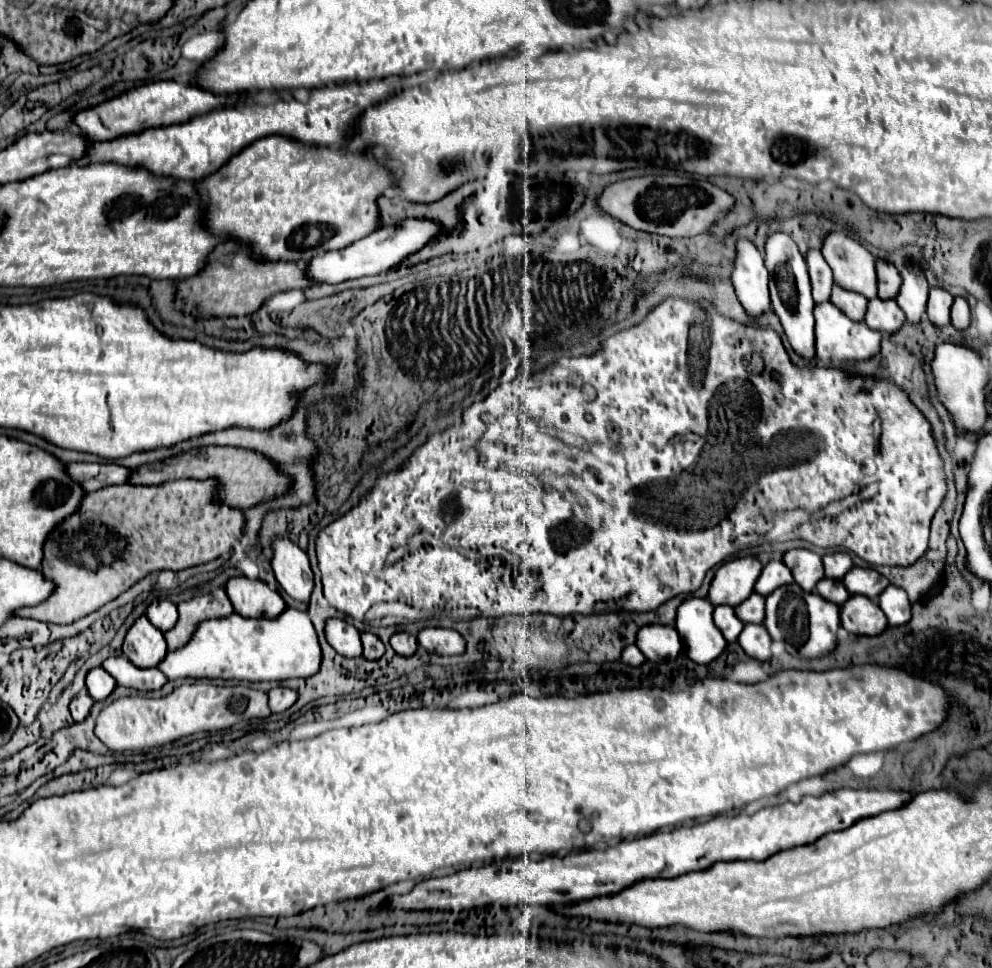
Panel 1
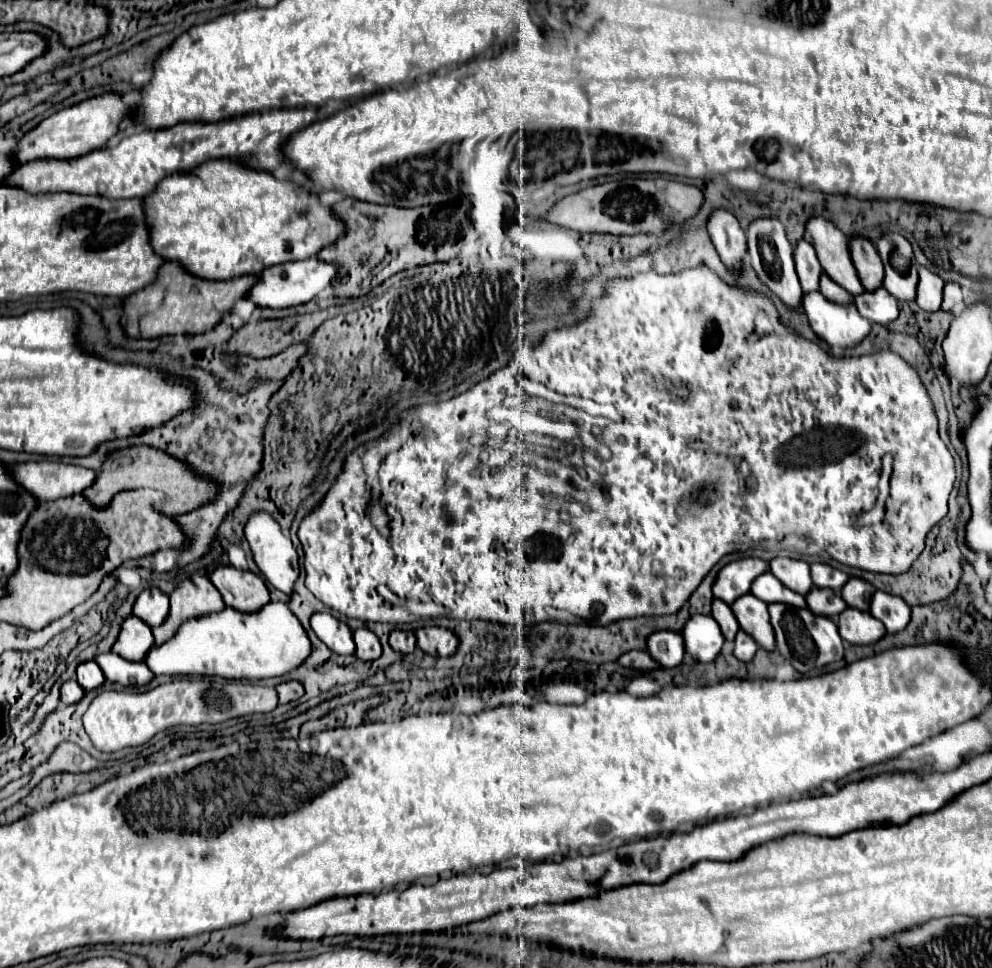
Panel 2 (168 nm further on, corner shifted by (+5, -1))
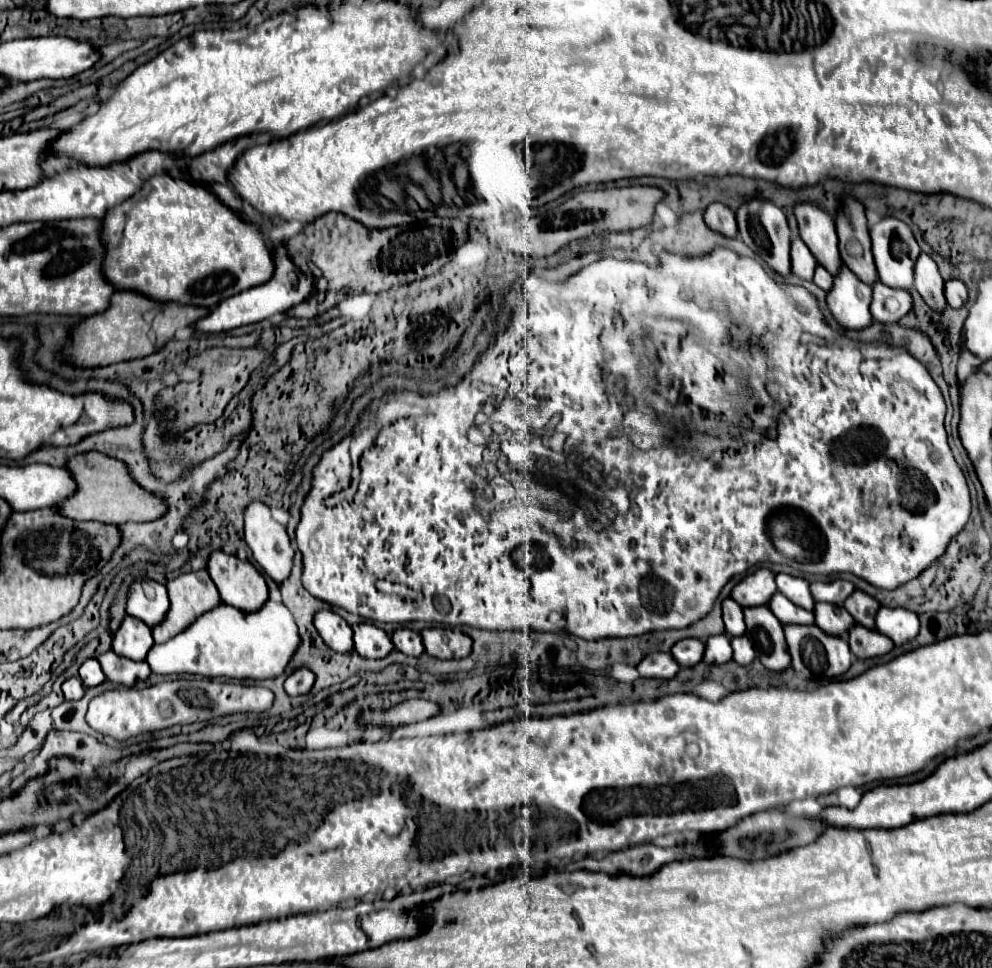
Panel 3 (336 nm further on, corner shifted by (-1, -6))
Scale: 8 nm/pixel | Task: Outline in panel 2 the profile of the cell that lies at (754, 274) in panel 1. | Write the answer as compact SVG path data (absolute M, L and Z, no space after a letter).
M715 209L705 225L721 261L729 269L739 269L741 259L747 253L747 239L745 231L739 227L735 215L727 209Z

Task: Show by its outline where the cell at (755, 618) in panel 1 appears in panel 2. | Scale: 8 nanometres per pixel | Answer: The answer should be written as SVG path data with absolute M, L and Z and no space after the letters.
M747 593L731 605L741 629L755 639L755 643L767 651L775 649L775 631L769 623L769 611L763 601Z

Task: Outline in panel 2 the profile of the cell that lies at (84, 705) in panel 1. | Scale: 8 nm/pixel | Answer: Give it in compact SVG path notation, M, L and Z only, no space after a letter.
M71 679L71 681L65 681L63 685L61 685L61 703L63 705L73 705L75 701L79 701L79 697L83 697L83 689L79 687L79 683L75 681L75 679Z

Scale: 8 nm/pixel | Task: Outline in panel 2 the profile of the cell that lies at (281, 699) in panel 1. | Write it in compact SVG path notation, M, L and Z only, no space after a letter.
M285 681L285 683L279 683L275 689L277 689L277 695L279 695L279 703L297 701L303 695L301 681Z

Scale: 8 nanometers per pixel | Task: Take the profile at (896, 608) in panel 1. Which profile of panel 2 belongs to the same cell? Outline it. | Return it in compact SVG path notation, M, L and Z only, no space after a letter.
M877 591L873 595L869 613L885 625L887 633L899 633L899 631L903 631L907 627L911 609L901 597L887 595L885 591Z

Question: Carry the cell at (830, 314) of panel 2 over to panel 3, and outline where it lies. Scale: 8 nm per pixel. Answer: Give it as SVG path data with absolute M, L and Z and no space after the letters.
M847 266L835 276L835 284L827 294L827 308L845 330L863 330L871 326L869 314L871 286L863 284Z

